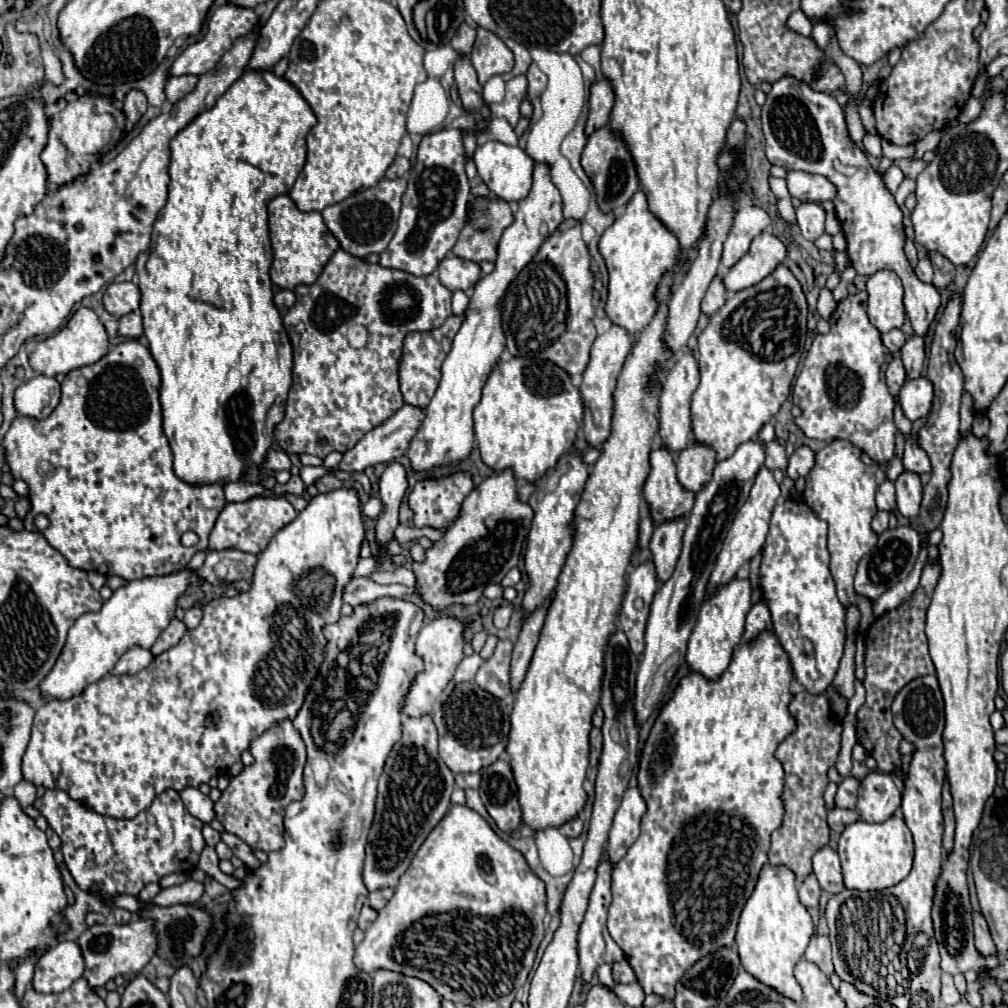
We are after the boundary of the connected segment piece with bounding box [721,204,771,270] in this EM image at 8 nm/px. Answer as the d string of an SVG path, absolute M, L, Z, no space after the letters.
M755 204L739 206L733 218L733 226L727 234L727 240L723 242L723 254L721 254L723 268L727 270L733 264L737 264L747 254L751 240L769 226L771 226L771 218L763 208Z

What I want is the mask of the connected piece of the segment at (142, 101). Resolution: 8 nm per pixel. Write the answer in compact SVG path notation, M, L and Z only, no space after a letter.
M131 90L131 92L125 96L125 102L123 102L123 112L125 112L125 116L127 116L133 124L137 124L139 118L145 114L145 110L147 110L147 98L145 98L145 94L143 94L141 90Z

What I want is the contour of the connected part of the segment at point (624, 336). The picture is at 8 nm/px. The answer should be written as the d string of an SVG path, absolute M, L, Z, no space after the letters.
M611 324L611 328L597 336L597 340L591 346L591 358L589 364L583 372L583 382L579 386L581 390L581 398L585 404L585 438L589 442L589 446L599 448L609 436L611 436L611 418L613 418L613 392L617 386L617 378L621 374L621 368L633 348L635 336L631 336L625 328Z

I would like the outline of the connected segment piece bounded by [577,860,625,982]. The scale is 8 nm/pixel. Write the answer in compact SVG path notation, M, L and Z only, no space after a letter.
M603 860L597 868L597 880L595 880L595 886L591 890L591 896L589 896L589 908L587 908L587 914L585 914L585 920L581 924L581 930L579 930L579 936L577 936L577 942L579 942L579 970L581 970L581 978L585 982L591 982L591 976L593 972L609 962L619 962L625 958L623 950L613 942L611 934L607 932L607 910L611 906L611 864L607 860Z

